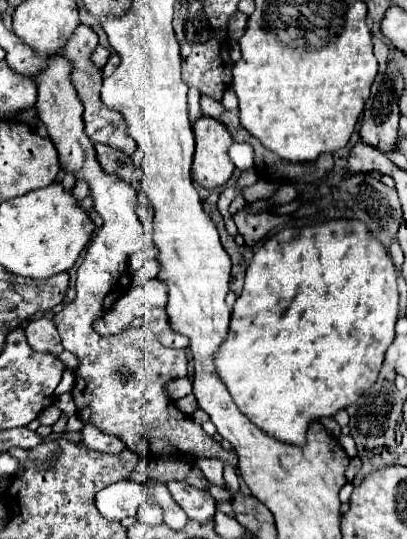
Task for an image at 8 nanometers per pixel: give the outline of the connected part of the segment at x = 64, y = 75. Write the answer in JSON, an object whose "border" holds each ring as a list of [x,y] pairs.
{"border":[[[63,55],[51,57],[47,69],[39,73],[39,97],[37,97],[37,115],[47,125],[49,139],[53,141],[61,169],[73,173],[75,179],[83,179],[89,185],[89,197],[93,199],[93,209],[101,215],[103,227],[91,237],[87,253],[81,267],[77,269],[77,297],[59,313],[53,321],[61,335],[63,347],[75,353],[81,361],[75,371],[75,387],[71,391],[77,415],[83,423],[93,423],[101,431],[119,437],[131,451],[141,457],[177,457],[177,459],[195,459],[195,457],[219,457],[237,467],[237,455],[225,451],[215,439],[211,439],[201,425],[191,417],[183,415],[173,401],[165,395],[165,383],[177,377],[187,375],[187,355],[183,349],[165,349],[157,337],[149,331],[147,325],[139,329],[123,329],[117,335],[101,337],[93,331],[95,319],[127,293],[131,277],[127,273],[127,259],[131,253],[145,249],[145,229],[135,213],[139,205],[135,189],[121,181],[117,175],[109,175],[101,169],[95,159],[95,149],[91,139],[83,131],[83,105],[71,85],[71,61]]]}

